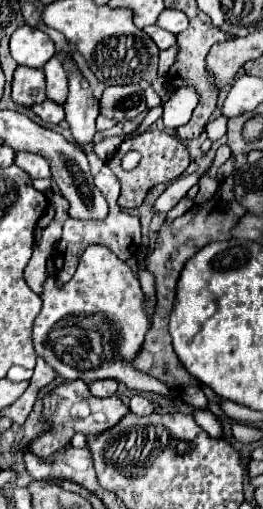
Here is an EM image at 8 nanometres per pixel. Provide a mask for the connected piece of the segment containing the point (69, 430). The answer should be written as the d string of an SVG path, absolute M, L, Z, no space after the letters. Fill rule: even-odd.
M72 380L72 382L64 382L60 386L56 386L52 392L48 392L42 398L44 404L44 420L50 422L50 428L46 432L42 432L36 440L32 440L30 450L40 456L40 458L48 458L52 454L56 454L62 448L70 446L70 440L74 438L74 434L82 432L84 436L96 436L98 432L104 432L106 428L116 426L124 416L130 414L130 410L122 404L122 400L118 396L110 396L110 398L94 398L88 392L88 386L84 380Z

